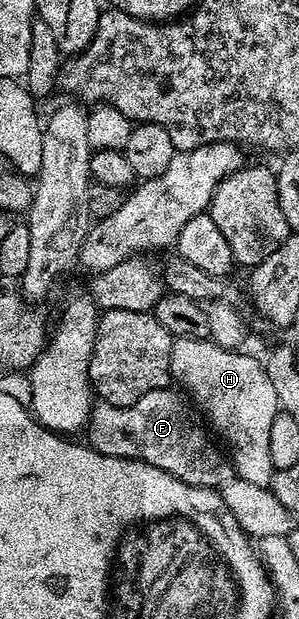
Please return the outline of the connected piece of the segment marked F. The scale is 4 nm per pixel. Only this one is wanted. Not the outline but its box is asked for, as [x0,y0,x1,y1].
[87,387,234,489]

